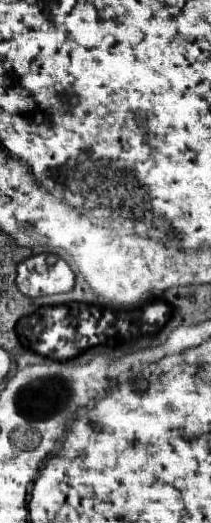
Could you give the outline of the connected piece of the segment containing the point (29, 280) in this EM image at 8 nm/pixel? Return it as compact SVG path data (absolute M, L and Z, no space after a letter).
M37 254L17 266L17 288L28 298L61 294L73 288L75 276L69 264L55 254Z

